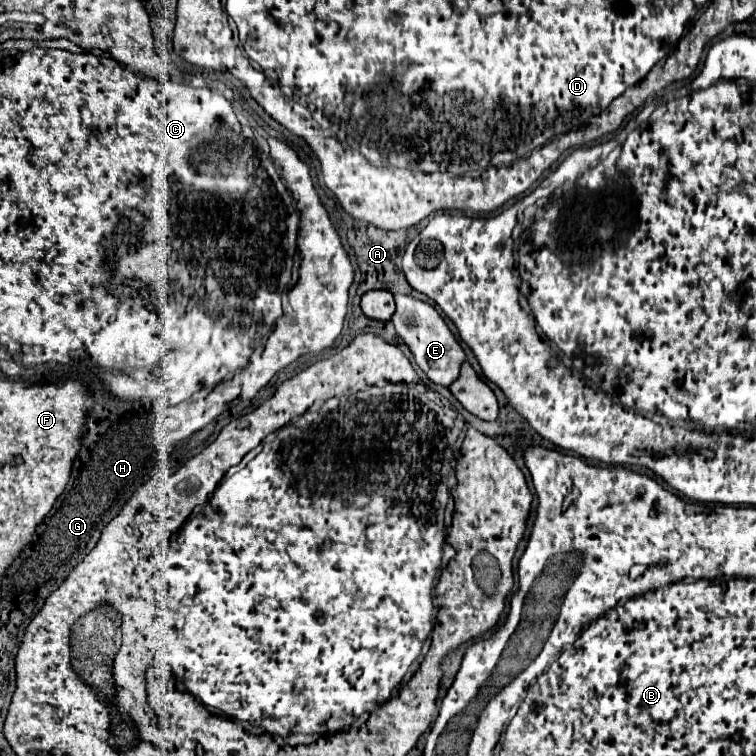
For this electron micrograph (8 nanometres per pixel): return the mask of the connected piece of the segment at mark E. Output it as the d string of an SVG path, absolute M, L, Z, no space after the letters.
M395 296L395 314L391 316L391 322L397 330L397 334L403 338L403 342L409 346L409 350L415 356L417 366L429 376L431 382L449 386L459 376L459 368L465 362L465 352L443 322L443 318L437 314L437 310L413 296Z

